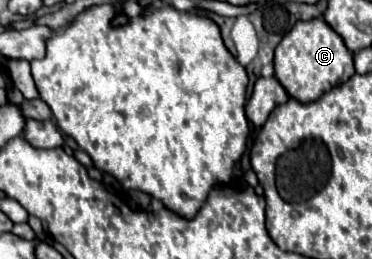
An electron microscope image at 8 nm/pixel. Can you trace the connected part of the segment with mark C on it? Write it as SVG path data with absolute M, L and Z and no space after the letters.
M324 19L300 21L292 27L290 33L284 35L276 47L274 75L290 97L300 103L310 103L332 87L348 81L356 73L352 59L354 57L346 49L342 37Z

